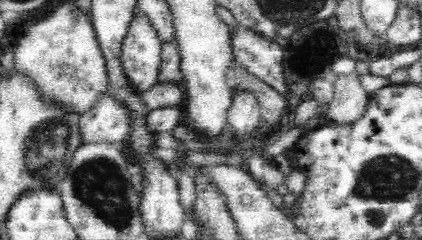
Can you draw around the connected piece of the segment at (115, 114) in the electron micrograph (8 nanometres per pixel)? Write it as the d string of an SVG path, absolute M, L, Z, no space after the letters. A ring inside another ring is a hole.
M108 88L82 113L80 122L83 141L109 140L122 145L126 131L130 131L130 127L126 127L126 109Z

